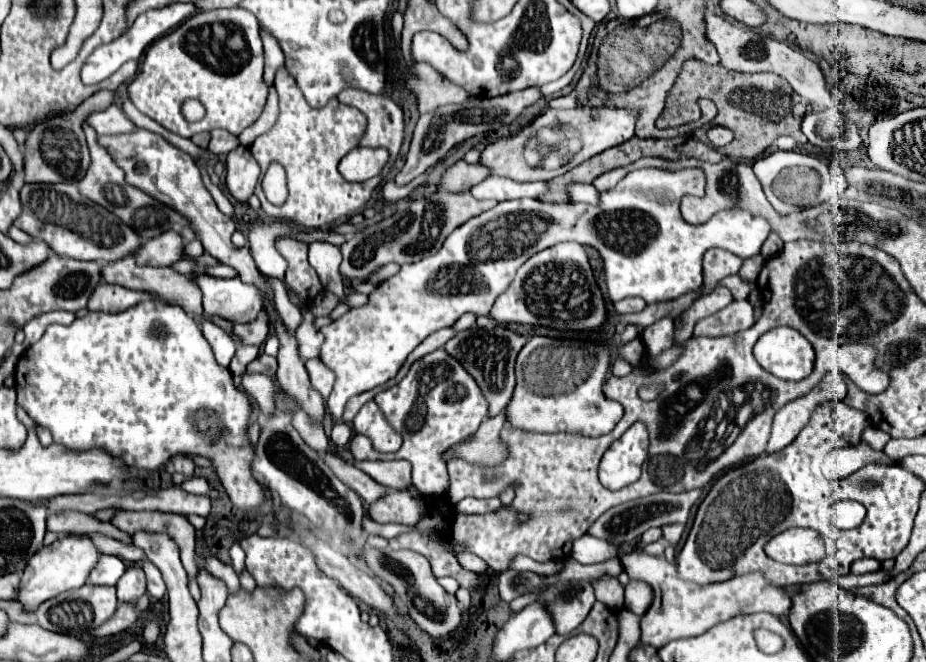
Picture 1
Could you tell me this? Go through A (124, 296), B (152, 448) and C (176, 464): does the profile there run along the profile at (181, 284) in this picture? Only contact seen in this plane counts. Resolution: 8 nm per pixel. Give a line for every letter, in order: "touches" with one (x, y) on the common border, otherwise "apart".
A: touches (130, 288)
B: touches (179, 306)
C: apart

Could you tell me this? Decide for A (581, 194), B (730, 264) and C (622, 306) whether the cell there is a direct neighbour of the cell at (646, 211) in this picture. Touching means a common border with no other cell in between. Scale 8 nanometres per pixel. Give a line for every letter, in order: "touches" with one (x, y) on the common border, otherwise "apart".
A: touches (588, 203)
B: touches (721, 249)
C: touches (632, 296)

